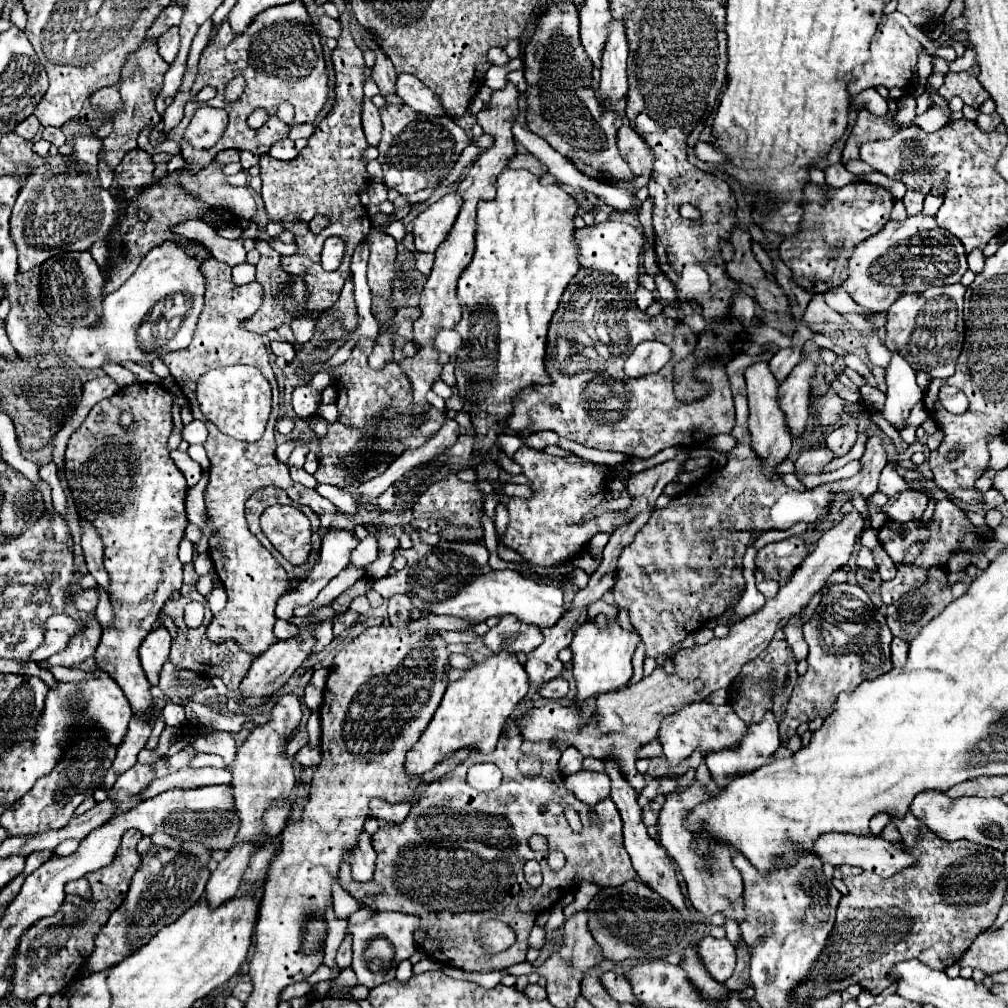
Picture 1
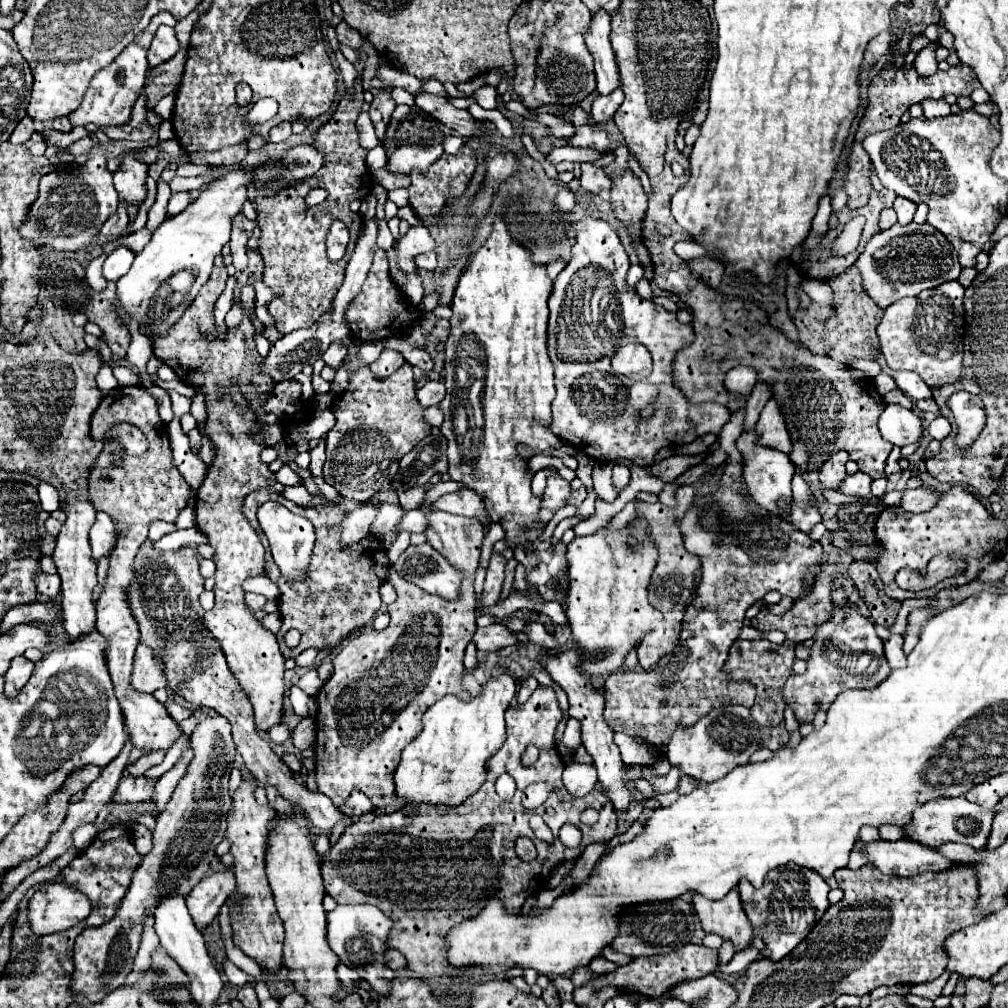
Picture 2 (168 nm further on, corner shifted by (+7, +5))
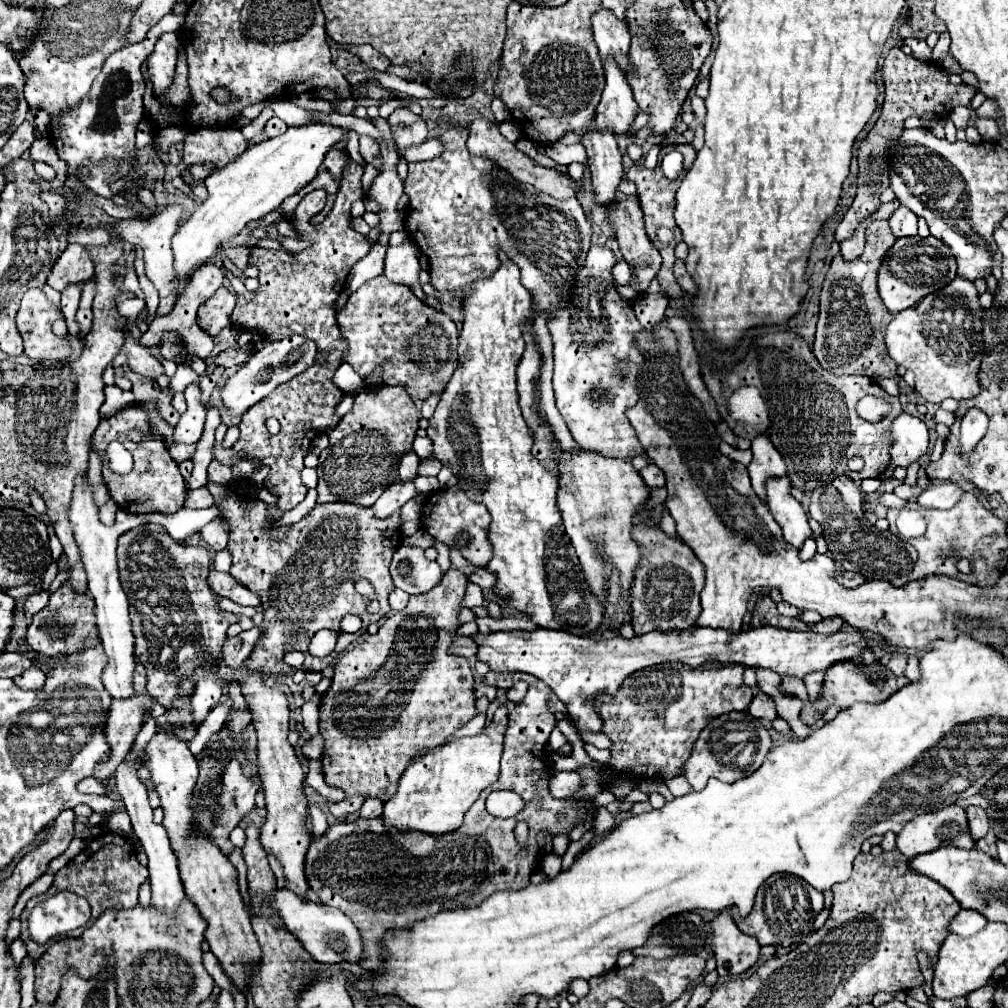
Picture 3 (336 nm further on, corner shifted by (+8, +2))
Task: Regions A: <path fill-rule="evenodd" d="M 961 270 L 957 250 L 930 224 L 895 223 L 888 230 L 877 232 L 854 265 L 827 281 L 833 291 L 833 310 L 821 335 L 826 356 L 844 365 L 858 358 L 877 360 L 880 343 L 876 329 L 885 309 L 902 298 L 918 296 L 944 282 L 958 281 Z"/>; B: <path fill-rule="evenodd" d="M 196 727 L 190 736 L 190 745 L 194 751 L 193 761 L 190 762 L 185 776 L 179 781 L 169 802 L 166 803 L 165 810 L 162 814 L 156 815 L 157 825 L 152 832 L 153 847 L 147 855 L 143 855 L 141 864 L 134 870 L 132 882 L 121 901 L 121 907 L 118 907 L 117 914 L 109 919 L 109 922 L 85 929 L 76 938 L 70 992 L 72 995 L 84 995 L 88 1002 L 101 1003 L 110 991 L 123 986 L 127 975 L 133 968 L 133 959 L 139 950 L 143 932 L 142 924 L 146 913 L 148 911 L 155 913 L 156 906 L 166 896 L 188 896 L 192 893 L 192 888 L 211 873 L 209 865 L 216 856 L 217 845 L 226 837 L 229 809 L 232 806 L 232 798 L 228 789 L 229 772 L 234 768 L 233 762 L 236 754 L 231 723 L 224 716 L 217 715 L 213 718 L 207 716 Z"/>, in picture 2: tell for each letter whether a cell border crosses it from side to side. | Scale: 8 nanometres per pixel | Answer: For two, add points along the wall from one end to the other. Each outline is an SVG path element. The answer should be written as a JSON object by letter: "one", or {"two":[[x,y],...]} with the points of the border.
{"A":{"two":[[854,264],[861,276],[864,291],[884,309]]},"B":"one"}

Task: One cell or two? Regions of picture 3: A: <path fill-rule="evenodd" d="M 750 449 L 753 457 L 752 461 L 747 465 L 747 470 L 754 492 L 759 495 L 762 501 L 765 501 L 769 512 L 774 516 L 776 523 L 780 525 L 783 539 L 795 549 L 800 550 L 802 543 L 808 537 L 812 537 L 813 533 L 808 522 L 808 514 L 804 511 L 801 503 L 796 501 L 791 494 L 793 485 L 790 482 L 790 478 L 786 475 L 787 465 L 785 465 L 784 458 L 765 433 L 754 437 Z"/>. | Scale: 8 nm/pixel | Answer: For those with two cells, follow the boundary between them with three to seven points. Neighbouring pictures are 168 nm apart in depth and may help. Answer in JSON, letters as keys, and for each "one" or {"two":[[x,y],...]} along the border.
{"A":{"two":[[785,475],[770,476],[764,481],[765,500]]}}

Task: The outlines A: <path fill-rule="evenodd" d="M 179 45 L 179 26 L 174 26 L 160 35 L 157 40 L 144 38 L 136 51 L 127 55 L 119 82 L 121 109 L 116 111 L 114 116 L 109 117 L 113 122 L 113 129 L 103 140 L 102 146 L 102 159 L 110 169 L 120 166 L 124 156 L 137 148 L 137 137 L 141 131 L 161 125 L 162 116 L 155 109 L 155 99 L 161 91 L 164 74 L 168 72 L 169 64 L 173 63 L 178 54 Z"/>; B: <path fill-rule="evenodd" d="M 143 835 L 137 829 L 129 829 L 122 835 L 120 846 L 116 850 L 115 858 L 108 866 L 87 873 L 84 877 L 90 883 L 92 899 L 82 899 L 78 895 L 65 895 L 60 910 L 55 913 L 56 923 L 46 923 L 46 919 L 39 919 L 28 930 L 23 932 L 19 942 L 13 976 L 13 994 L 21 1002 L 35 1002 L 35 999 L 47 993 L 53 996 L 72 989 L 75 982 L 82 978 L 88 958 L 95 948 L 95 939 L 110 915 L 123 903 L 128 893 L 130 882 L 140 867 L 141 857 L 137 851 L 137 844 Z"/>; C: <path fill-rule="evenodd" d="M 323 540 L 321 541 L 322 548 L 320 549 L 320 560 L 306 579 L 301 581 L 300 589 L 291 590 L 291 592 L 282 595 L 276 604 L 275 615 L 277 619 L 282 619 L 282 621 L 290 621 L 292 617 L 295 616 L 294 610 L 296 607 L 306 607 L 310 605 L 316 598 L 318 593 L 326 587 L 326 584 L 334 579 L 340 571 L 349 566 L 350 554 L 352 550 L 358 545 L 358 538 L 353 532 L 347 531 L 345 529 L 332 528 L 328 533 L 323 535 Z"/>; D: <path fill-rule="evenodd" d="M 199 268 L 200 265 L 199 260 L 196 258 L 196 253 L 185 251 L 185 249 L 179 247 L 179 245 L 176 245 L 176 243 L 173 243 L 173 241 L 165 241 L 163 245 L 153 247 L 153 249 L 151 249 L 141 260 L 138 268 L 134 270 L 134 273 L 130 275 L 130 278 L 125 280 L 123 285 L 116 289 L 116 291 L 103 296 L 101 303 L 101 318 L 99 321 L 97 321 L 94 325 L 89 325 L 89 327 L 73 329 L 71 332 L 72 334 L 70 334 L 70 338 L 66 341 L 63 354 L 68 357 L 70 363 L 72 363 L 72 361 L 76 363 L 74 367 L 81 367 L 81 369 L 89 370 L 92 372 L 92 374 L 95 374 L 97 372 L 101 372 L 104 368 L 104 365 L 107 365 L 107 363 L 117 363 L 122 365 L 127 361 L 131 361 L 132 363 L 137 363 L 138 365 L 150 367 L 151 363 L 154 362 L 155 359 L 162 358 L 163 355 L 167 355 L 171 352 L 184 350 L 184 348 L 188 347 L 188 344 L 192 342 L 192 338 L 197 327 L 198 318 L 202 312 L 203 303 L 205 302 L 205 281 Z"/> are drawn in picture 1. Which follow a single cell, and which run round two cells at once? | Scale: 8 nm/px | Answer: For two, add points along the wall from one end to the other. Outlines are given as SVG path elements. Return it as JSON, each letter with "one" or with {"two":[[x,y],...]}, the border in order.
{"A":{"two":[[156,40],[157,52],[169,63]]},"B":"one","C":"one","D":"one"}

